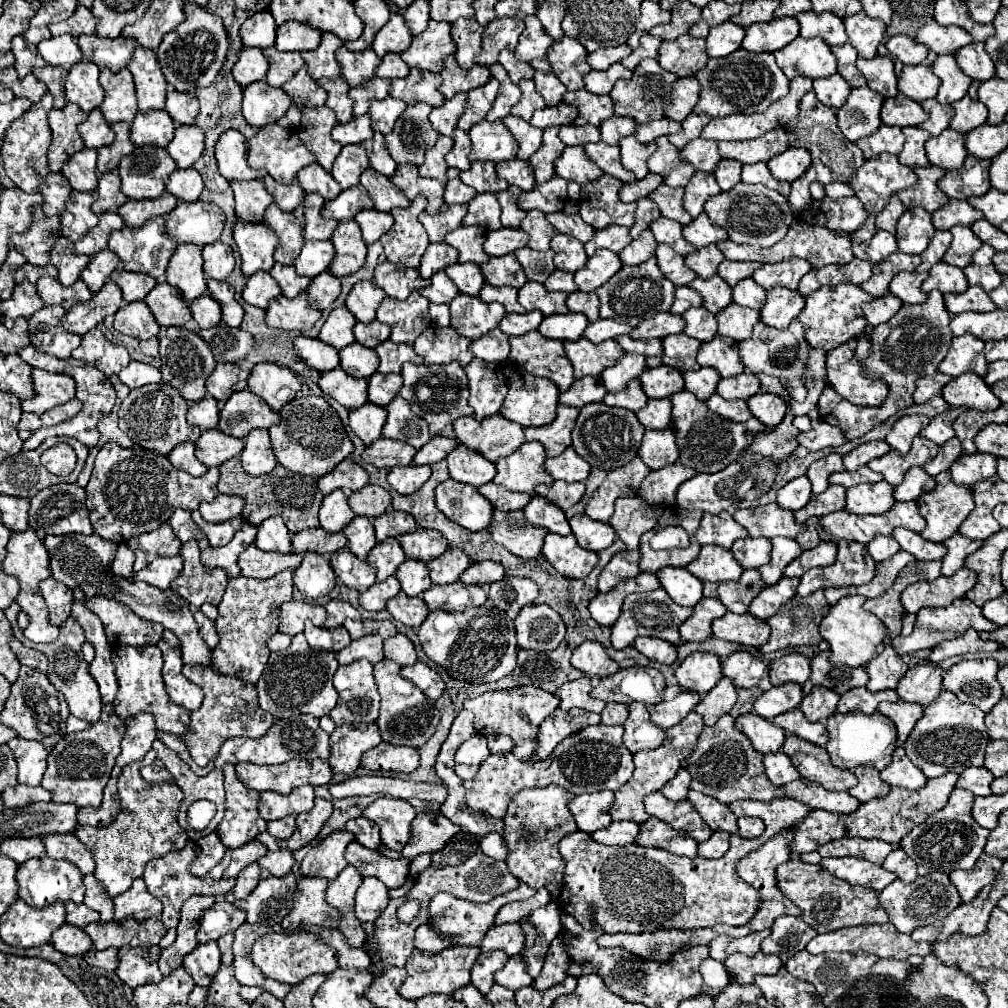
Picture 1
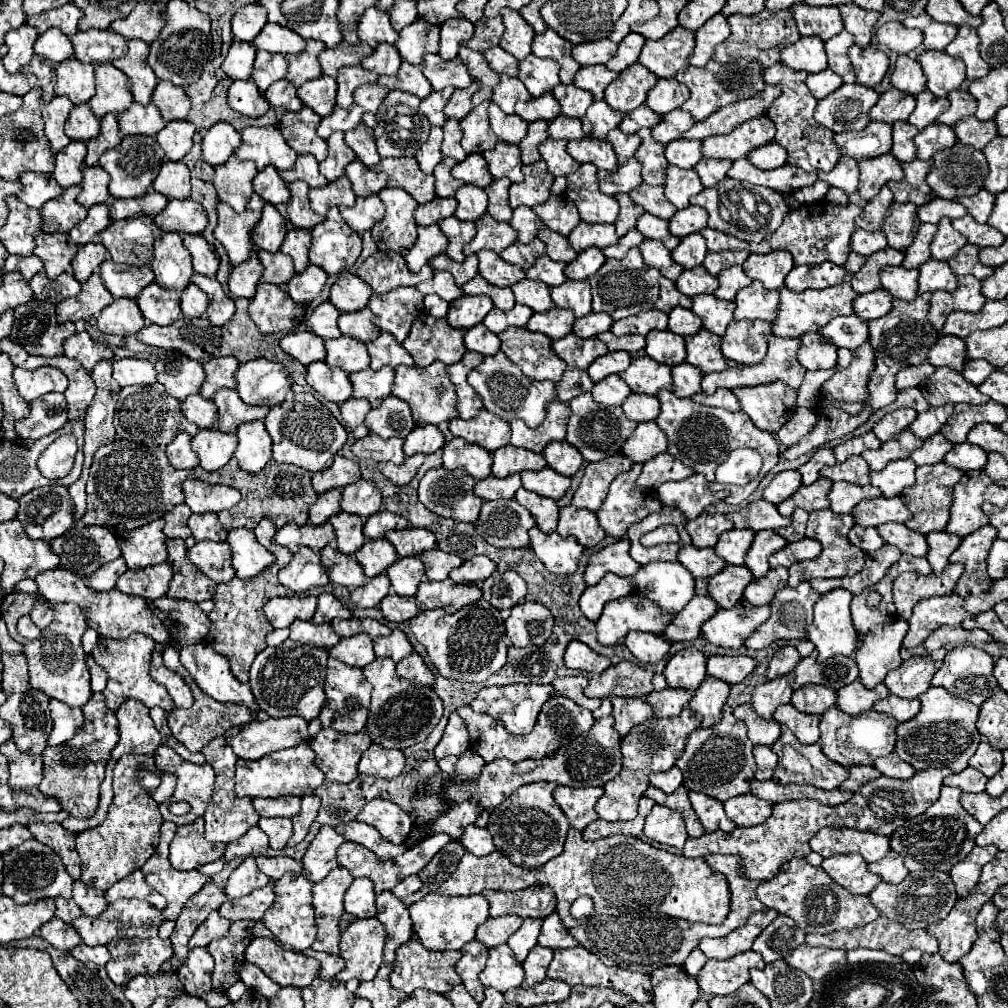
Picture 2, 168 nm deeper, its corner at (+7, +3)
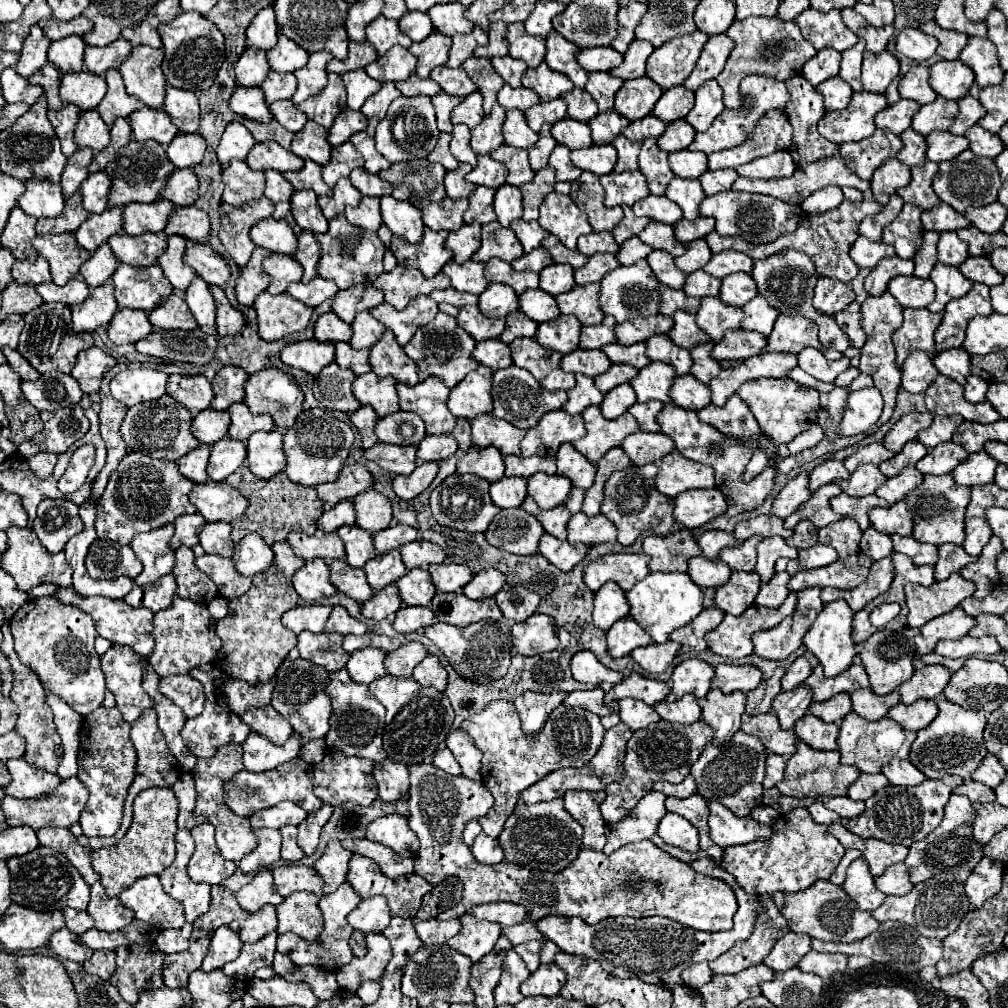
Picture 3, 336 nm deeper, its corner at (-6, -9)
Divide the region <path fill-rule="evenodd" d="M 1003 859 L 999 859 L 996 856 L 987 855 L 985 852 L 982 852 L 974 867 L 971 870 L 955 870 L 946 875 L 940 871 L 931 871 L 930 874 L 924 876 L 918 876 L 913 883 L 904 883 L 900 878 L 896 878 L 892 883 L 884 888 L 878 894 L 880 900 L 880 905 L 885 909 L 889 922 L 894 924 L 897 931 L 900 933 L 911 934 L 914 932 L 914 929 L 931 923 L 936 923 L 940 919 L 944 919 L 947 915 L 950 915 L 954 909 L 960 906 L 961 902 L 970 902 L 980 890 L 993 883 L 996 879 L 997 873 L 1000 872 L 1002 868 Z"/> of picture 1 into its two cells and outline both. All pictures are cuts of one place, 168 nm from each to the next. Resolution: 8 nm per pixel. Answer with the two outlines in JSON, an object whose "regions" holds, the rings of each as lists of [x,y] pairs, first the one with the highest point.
{"regions":[[[[982,852],[971,870],[955,870],[949,873],[950,881],[955,885],[961,902],[970,902],[980,890],[993,883],[1002,868],[1003,859]]],[[[931,871],[928,875],[918,876],[913,883],[909,884],[896,878],[879,892],[878,898],[888,915],[889,922],[894,924],[898,932],[905,934],[911,934],[918,927],[944,919],[961,903],[961,897],[950,881],[949,875],[940,871]]]]}

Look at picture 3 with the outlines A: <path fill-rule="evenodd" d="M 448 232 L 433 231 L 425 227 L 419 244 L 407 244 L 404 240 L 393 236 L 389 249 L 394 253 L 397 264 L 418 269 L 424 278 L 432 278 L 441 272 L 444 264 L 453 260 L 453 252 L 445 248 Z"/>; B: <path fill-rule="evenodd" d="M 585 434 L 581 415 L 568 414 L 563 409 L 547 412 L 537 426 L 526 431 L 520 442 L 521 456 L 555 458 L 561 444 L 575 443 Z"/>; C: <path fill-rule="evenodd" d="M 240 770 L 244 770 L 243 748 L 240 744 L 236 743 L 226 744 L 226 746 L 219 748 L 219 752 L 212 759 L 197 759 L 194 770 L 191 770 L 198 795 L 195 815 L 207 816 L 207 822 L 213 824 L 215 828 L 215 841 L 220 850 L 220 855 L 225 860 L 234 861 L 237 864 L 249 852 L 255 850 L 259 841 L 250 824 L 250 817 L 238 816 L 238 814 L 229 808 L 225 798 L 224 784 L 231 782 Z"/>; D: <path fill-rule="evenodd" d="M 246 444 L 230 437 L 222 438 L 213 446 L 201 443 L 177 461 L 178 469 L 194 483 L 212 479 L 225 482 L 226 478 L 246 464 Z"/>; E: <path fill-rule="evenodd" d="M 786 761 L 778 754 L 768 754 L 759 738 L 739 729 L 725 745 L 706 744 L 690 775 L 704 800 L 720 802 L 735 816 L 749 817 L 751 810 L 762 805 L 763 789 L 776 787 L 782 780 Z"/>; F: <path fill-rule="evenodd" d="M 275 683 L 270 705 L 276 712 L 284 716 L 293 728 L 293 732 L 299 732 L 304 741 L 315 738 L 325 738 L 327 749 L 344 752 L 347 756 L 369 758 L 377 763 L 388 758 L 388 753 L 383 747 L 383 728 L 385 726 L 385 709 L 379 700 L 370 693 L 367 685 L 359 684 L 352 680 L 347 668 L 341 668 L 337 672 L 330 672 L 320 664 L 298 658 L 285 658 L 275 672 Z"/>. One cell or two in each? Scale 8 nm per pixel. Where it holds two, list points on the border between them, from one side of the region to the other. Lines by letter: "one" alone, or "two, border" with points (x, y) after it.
A: one
B: one
C: one
D: two, border (211, 447), (206, 463), (206, 472), (209, 478)
E: two, border (768, 754), (765, 759), (762, 780), (763, 788)
F: two, border (331, 672), (325, 686), (330, 699), (329, 729), (325, 737)

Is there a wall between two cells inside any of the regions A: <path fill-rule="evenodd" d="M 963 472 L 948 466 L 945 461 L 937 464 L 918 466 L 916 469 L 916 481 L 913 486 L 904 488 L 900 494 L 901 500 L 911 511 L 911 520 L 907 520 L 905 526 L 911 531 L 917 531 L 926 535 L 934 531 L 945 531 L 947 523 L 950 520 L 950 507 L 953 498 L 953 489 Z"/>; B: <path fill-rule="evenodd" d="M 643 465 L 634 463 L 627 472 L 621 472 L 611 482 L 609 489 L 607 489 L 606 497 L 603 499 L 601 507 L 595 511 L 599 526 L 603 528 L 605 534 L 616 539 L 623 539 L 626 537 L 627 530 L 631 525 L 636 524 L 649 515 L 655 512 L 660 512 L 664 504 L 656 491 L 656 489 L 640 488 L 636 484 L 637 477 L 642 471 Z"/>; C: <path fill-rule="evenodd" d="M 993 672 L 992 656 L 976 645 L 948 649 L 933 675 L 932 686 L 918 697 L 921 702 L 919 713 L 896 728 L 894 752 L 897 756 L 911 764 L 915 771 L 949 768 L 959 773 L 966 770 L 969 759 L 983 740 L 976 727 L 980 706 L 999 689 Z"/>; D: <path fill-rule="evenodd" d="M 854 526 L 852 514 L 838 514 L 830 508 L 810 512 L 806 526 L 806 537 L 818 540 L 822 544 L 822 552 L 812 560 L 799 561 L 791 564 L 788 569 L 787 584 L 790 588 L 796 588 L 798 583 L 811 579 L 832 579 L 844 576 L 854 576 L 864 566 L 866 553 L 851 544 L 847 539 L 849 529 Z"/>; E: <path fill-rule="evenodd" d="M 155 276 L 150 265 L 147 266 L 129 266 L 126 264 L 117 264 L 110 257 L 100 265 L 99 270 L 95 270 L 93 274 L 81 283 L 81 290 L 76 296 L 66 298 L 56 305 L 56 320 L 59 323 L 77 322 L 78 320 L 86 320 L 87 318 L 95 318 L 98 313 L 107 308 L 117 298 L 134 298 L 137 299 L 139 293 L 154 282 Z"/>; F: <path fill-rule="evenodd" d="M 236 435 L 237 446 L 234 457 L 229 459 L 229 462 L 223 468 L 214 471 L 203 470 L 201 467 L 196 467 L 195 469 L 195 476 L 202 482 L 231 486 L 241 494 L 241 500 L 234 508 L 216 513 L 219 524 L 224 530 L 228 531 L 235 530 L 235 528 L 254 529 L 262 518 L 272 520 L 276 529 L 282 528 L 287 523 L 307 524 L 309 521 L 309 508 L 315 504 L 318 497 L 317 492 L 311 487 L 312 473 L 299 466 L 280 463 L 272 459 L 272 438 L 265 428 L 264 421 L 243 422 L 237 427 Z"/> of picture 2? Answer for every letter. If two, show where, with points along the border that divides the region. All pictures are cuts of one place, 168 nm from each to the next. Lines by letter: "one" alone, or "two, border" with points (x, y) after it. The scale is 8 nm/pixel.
A: one
B: one
C: two, border (932, 685), (944, 687), (953, 695), (963, 697), (979, 707)
D: one
E: two, border (99, 270), (99, 277), (104, 287), (114, 298)
F: two, border (234, 457), (242, 469), (251, 472), (261, 469), (271, 458)

